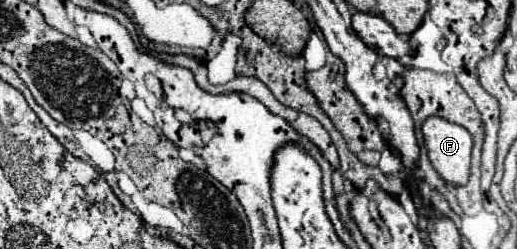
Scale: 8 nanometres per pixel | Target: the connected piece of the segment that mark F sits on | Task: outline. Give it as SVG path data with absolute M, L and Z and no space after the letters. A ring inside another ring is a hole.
M428 117L422 125L428 159L438 175L450 185L464 185L470 177L470 133L442 117Z

